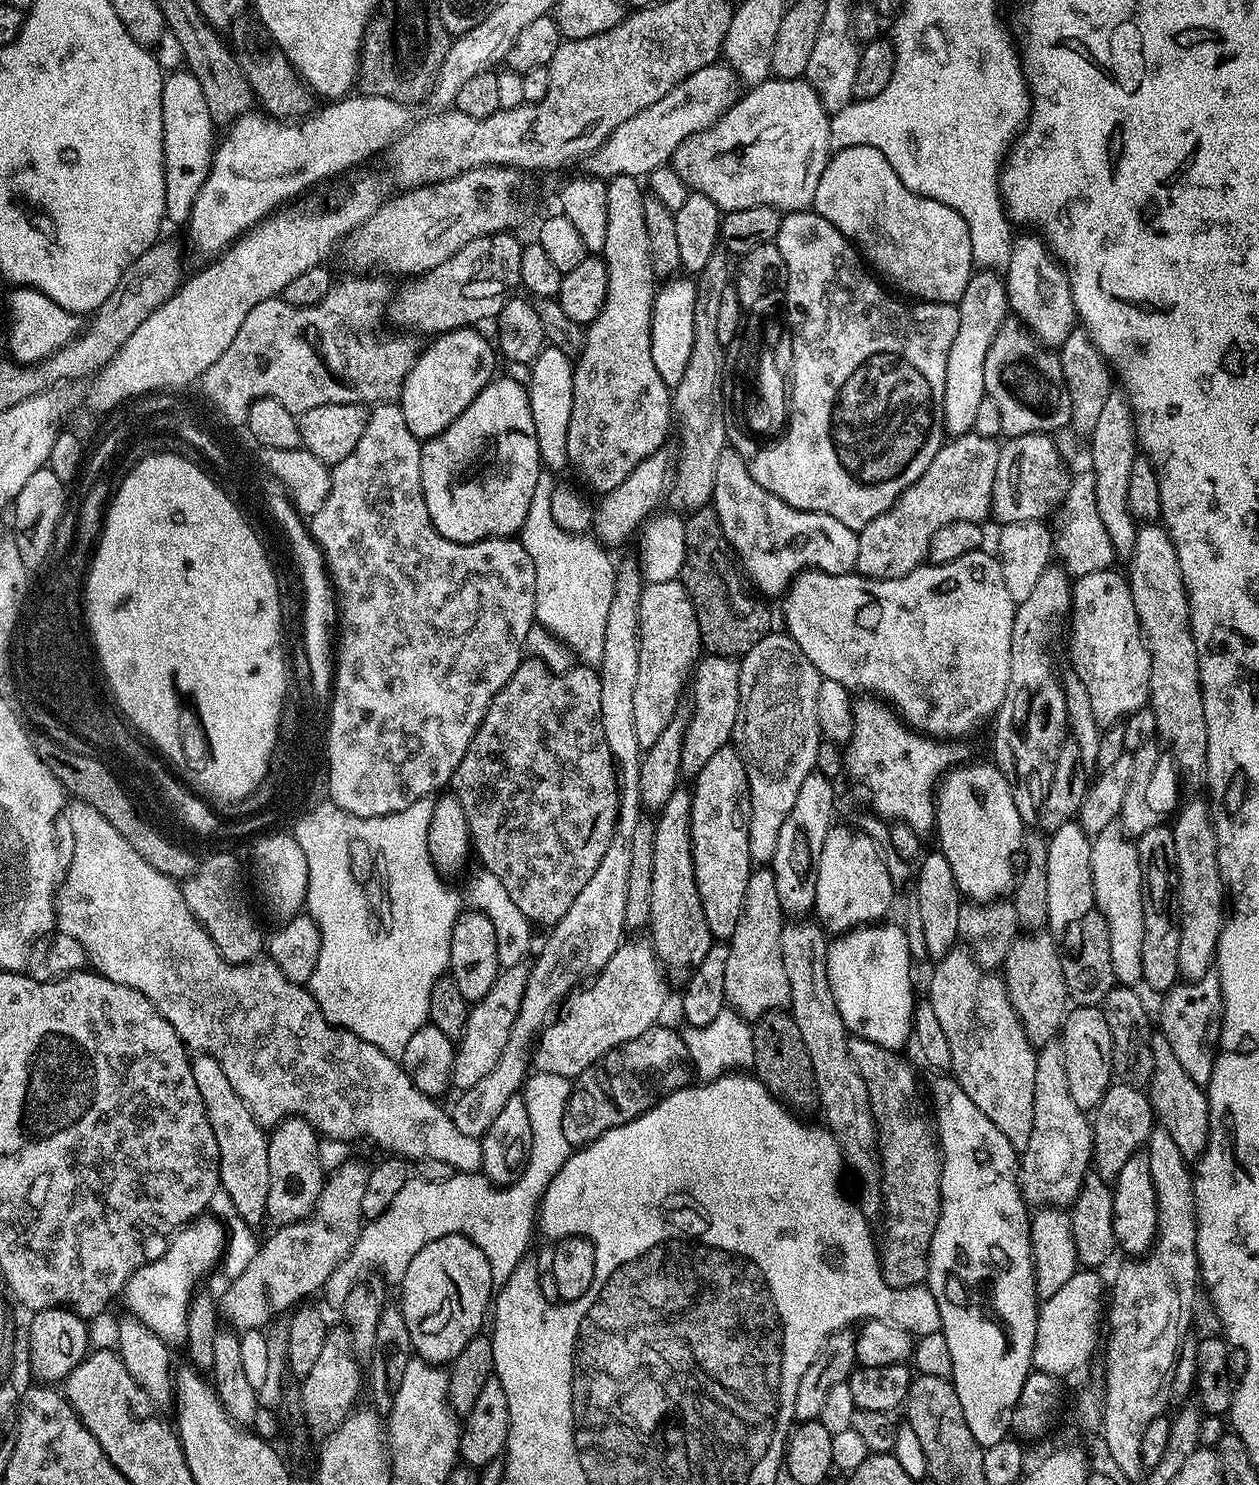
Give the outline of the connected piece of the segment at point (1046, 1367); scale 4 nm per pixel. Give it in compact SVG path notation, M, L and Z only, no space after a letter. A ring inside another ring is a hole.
M1077 1269L1069 1282L1066 1282L1053 1297L1044 1300L1037 1309L1035 1326L1034 1354L1032 1365L1035 1371L1051 1376L1067 1378L1072 1372L1082 1369L1090 1360L1098 1344L1098 1334L1102 1332L1104 1301L1102 1302L1102 1280L1095 1269Z

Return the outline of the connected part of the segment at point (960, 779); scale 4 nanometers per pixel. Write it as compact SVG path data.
M965 762L949 768L944 773L937 789L936 789L936 827L934 829L934 837L938 843L938 851L944 855L946 862L950 862L950 870L954 874L954 882L958 882L958 890L961 897L967 898L972 902L991 902L1007 897L1014 887L1014 868L1012 872L1012 855L1021 851L1022 845L1026 840L1026 825L1024 819L1018 814L1018 809L1014 807L1014 797L1010 794L1010 786L1006 782L1006 778L996 767L995 763L988 764L972 764L973 762Z

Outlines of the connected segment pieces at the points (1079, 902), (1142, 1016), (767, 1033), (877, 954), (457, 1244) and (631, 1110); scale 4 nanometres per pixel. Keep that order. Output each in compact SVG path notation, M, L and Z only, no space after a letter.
M1073 822L1071 824L1063 824L1057 832L1051 833L1048 840L1048 861L1046 862L1046 879L1047 879L1047 899L1048 899L1048 926L1047 931L1051 932L1053 936L1063 937L1066 930L1070 930L1070 926L1074 926L1074 922L1078 922L1078 918L1082 918L1086 913L1093 911L1096 899L1094 898L1094 878L1090 870L1090 850L1092 849L1092 841L1087 832L1081 830L1079 823Z
M1116 984L1106 994L1102 1011L1106 1018L1106 1026L1110 1026L1110 1042L1112 1043L1112 1070L1115 1079L1126 1086L1147 1089L1150 1078L1154 1074L1154 1050L1152 1038L1154 1024L1148 1021L1148 1012L1144 1009L1144 1000L1136 993L1135 987L1127 984Z
M791 1011L768 1012L760 1016L752 1024L752 1037L754 1038L752 1068L756 1079L761 1080L770 1090L770 1094L789 1109L797 1113L808 1112L811 1108L815 1109L820 1099L816 1089L814 1066L810 1062L806 1042L802 1042L798 1022L794 1022Z
M896 924L883 926L861 926L835 937L828 945L828 981L842 1014L842 1022L852 1036L861 1036L883 1048L903 1049L912 1034L912 952L908 949L908 936Z
M458 1234L434 1238L434 1242L423 1246L406 1267L398 1289L398 1303L410 1329L413 1353L421 1360L441 1366L451 1365L462 1354L466 1342L478 1335L483 1324L485 1327L494 1300L486 1254L470 1238Z
M653 1026L638 1034L636 1040L615 1048L614 1051L604 1055L599 1061L602 1070L612 1080L612 1092L616 1094L618 1104L622 1106L622 1123L629 1124L631 1120L637 1120L643 1112L652 1107L657 1098L663 1098L669 1092L677 1092L680 1088L689 1087L693 1079L694 1069L692 1059L682 1046L682 1052L676 1050L676 1044L682 1038L679 1031L672 1028L660 1028Z

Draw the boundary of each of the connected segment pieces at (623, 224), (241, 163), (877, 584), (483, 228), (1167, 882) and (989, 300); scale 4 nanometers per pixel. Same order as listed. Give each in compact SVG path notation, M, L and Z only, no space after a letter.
M613 176L607 181L606 190L606 246L602 253L606 262L606 274L608 275L608 289L606 290L606 302L602 306L602 314L594 318L592 324L587 325L584 334L584 348L580 351L578 359L575 361L572 373L574 374L574 406L570 410L570 426L566 434L566 450L568 451L568 462L571 471L576 471L596 494L603 494L614 490L622 482L626 482L626 474L638 466L646 458L650 458L657 450L665 447L664 440L670 436L670 429L674 424L674 413L672 410L672 393L669 381L664 380L658 369L654 366L653 355L651 353L651 316L655 306L655 298L658 289L658 281L654 270L650 266L650 241L646 238L646 218L642 218L642 206L644 205L645 189L641 181L634 176Z
M349 94L323 106L325 108L321 112L315 111L299 122L285 122L253 110L227 125L225 132L228 133L221 140L219 137L215 145L212 165L205 171L204 181L196 192L186 221L188 240L198 255L208 256L204 258L221 255L225 248L236 243L248 229L255 228L261 220L267 220L299 192L354 167L375 152L387 149L396 137L408 131L414 120L413 109L409 105L399 104L390 98Z
M981 550L962 554L962 558L954 558L954 562L945 564L925 563L914 569L910 574L893 580L871 580L869 576L849 574L835 576L815 570L805 570L798 573L788 585L788 591L783 593L784 624L787 635L814 662L825 680L842 682L849 690L860 694L875 694L894 709L897 716L908 727L916 732L933 738L968 738L975 728L980 728L984 720L991 721L1006 698L1006 686L1010 682L1010 642L1014 630L1017 601L1010 598L1010 590L1006 590L1006 578L1002 578L1002 566L991 551Z
M489 166L463 172L436 184L422 184L419 188L401 191L401 196L381 202L378 210L343 240L344 264L348 270L355 269L360 274L383 270L385 273L393 272L396 276L404 276L400 278L411 278L422 275L426 270L434 270L434 266L446 262L450 254L462 250L462 246L474 238L495 232L520 230L516 228L522 227L536 212L536 184L528 176L531 175L527 171L518 168Z
M1167 823L1150 826L1136 840L1138 858L1144 875L1144 929L1142 930L1142 984L1157 994L1171 990L1181 979L1178 970L1178 858L1174 854L1174 834Z
M996 270L973 271L959 302L960 321L958 334L950 346L950 358L946 362L946 394L944 395L944 431L949 437L964 436L972 431L978 406L986 395L984 391L984 371L986 370L986 350L998 334L998 326L1010 315L1008 295L1004 277Z

